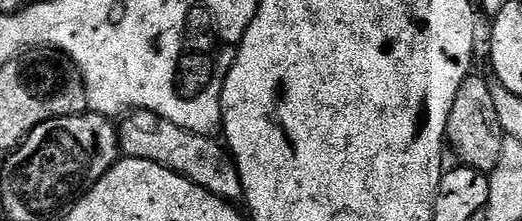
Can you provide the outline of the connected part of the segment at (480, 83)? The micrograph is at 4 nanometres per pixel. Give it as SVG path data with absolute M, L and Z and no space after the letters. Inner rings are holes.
M471 74L464 78L460 90L456 90L456 102L448 114L446 144L459 156L461 163L489 174L500 159L501 144L504 137L500 118L496 118L496 102L491 81Z

